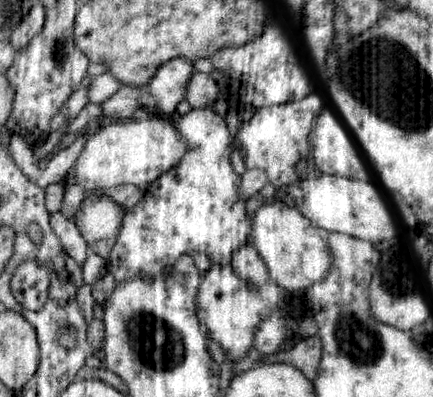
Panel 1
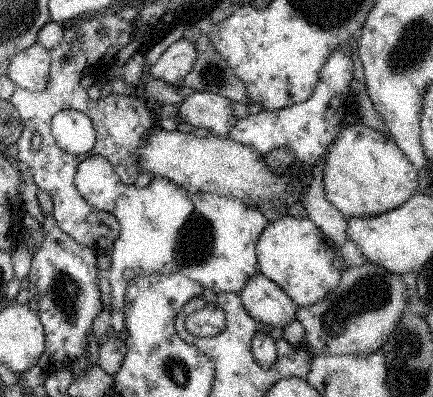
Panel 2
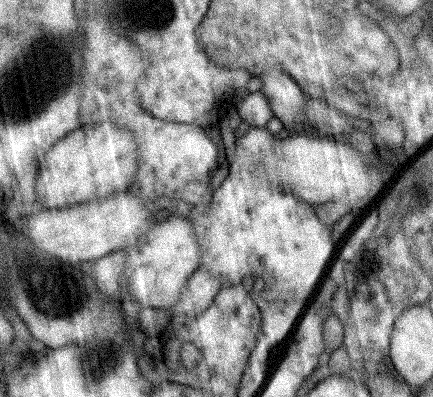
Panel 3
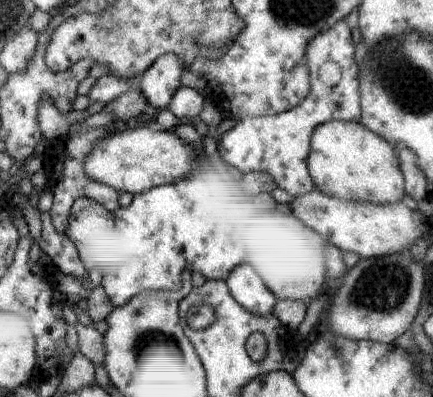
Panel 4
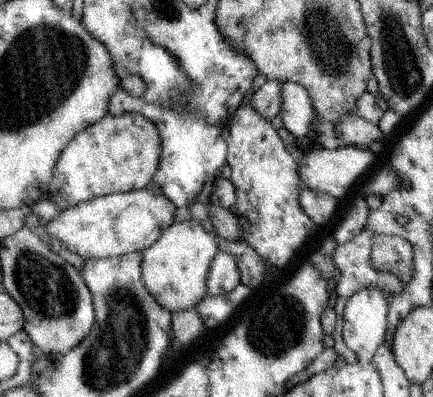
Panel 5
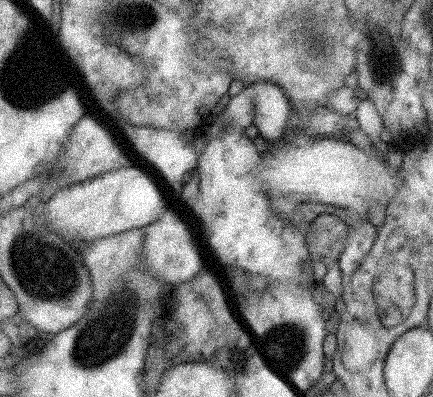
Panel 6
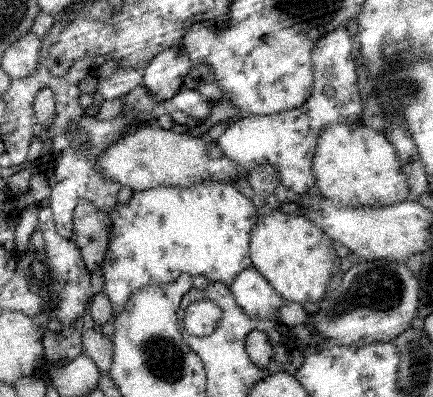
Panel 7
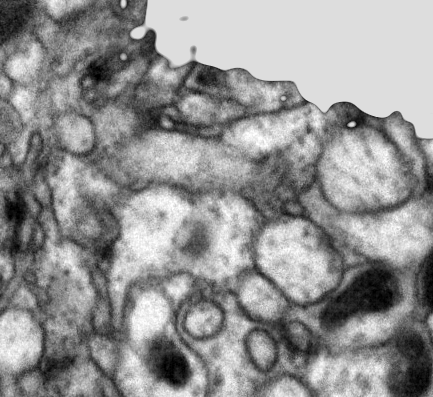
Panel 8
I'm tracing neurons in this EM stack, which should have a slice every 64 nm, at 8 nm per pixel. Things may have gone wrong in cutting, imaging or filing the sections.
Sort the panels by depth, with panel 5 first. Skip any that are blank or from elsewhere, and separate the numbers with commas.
5, 6, 1, 3, 4, 7, 8, 2

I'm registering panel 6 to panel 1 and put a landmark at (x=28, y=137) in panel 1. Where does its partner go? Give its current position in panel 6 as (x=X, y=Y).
(x=407, y=144)

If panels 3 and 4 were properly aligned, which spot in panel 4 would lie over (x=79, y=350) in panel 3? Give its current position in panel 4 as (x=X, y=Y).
(x=361, y=343)

